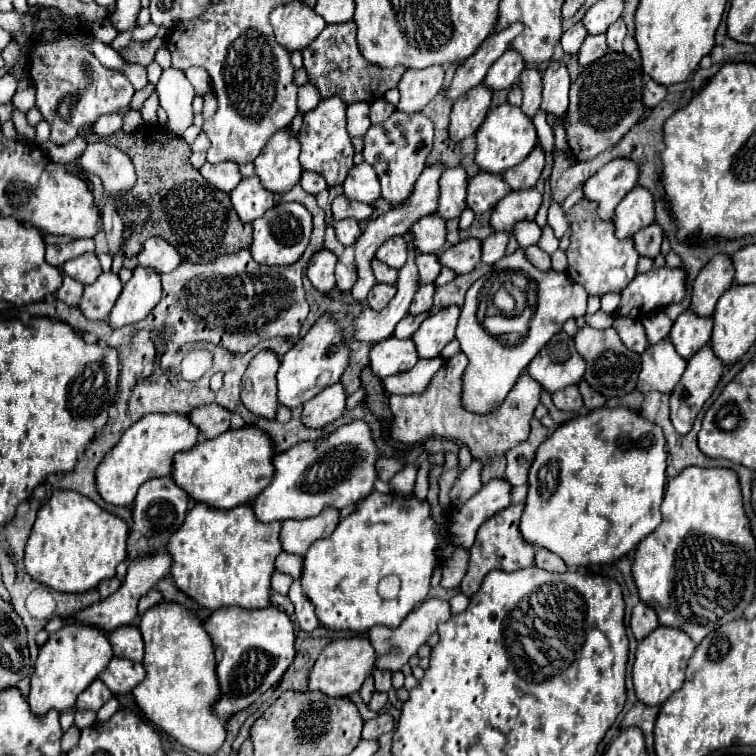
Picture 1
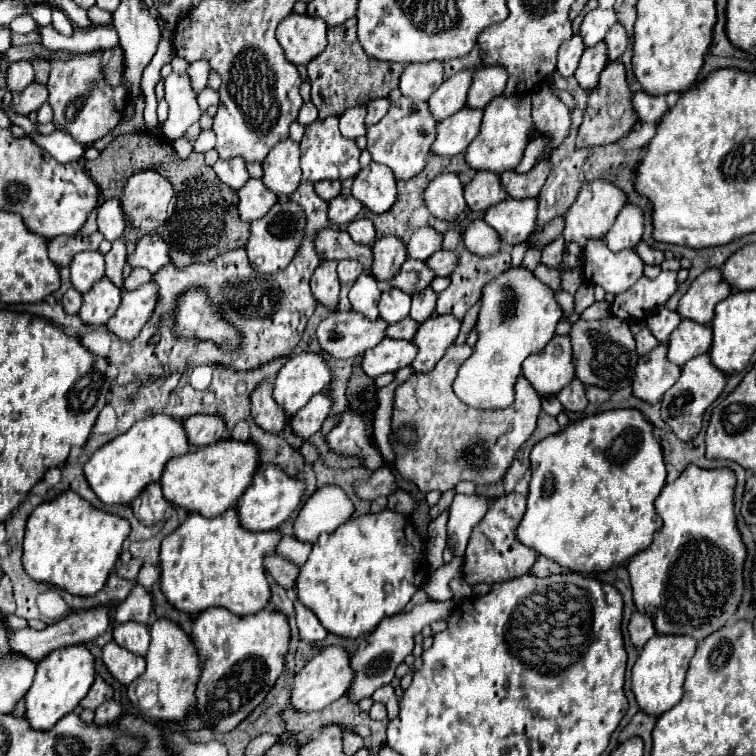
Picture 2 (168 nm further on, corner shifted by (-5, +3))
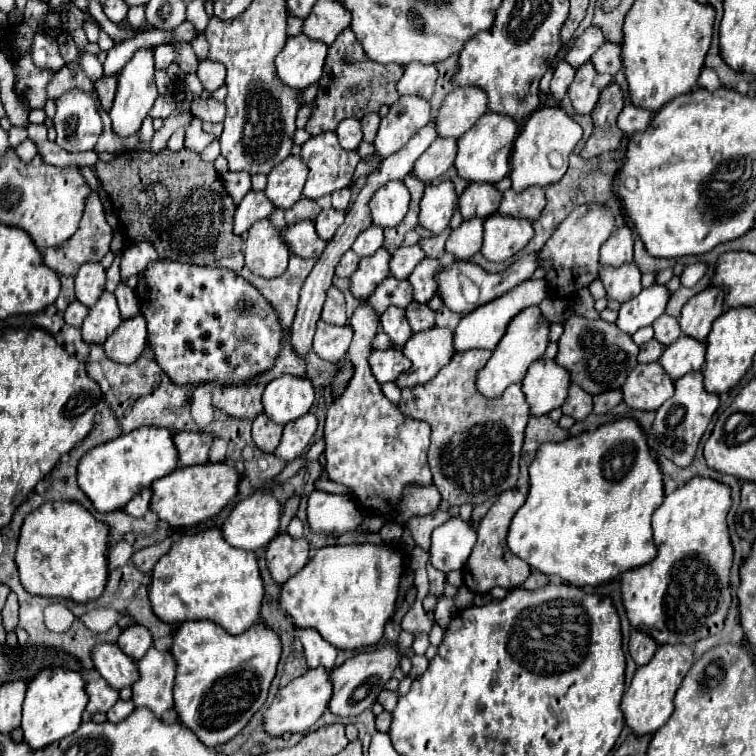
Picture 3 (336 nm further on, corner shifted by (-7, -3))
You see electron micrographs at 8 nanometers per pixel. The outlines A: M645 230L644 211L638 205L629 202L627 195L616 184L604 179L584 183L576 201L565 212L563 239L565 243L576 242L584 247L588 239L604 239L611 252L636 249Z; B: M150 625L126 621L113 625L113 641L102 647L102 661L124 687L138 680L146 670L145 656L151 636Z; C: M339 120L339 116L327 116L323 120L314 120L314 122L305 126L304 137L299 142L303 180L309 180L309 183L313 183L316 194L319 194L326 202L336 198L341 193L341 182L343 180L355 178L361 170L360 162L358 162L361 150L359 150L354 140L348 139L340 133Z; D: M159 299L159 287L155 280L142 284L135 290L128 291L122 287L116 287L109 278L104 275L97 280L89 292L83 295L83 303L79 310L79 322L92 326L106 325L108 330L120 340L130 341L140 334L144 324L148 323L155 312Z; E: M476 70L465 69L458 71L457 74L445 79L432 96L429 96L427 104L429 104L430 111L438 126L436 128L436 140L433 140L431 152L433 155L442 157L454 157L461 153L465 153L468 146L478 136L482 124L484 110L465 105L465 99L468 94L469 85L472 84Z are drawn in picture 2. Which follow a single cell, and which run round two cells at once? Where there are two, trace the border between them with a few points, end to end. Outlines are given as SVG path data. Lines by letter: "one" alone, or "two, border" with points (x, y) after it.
A: two, border (629, 202), (617, 213), (615, 220), (603, 236), (604, 238)
B: two, border (112, 641), (128, 649), (144, 657)
C: two, border (313, 183), (320, 179), (336, 179), (340, 183)
D: two, border (123, 288), (120, 295), (120, 303), (106, 324)
E: two, border (465, 107), (451, 115), (438, 123)

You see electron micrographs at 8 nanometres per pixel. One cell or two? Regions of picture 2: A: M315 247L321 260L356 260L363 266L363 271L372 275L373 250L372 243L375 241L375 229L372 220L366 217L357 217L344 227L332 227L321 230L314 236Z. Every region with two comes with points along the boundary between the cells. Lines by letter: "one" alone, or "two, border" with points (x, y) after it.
A: two, border (345, 227), (347, 233), (357, 243), (370, 245)

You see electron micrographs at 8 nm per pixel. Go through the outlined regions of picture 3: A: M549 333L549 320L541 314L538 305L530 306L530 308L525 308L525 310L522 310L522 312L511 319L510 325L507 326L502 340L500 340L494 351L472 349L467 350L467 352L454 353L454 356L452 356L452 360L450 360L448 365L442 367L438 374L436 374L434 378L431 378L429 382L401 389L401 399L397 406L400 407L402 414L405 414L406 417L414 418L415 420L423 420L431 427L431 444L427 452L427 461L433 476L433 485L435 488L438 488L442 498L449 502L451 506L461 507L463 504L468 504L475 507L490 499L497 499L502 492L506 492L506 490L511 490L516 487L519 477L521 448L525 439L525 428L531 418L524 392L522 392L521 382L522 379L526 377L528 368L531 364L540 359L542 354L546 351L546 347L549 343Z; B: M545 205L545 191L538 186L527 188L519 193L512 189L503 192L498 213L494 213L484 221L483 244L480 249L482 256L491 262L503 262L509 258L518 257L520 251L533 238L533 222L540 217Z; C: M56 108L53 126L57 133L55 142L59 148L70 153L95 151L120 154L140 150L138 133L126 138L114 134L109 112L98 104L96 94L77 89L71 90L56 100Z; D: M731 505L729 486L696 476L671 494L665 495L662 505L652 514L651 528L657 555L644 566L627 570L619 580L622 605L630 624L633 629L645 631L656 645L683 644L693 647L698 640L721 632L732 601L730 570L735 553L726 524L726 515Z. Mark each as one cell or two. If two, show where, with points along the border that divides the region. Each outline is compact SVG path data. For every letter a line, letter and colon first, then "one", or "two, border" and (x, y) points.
A: two, border (492, 351), (477, 372), (474, 386), (484, 396), (497, 397), (514, 382), (520, 383)
B: two, border (498, 213), (505, 216), (522, 217), (532, 223)
C: two, border (99, 104), (98, 110), (102, 127), (93, 148), (94, 150)
D: one

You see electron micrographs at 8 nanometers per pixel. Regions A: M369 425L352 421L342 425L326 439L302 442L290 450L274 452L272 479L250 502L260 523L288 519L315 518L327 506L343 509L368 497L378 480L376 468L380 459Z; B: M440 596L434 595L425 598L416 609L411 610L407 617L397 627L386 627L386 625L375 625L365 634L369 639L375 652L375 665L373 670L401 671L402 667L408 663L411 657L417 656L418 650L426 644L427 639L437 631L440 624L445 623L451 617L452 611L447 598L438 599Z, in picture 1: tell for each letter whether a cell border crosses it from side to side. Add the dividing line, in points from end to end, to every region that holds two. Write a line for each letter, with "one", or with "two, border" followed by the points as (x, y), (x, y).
A: one
B: one

